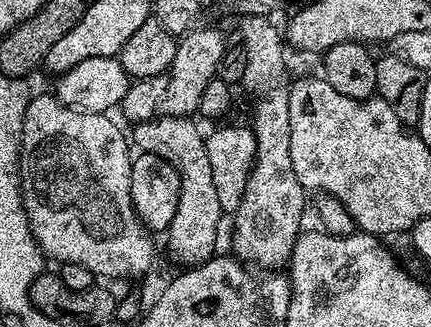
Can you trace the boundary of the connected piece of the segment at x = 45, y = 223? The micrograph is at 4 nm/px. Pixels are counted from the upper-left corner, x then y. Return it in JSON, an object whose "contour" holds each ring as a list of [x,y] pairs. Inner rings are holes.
{"contour":[[[49,93],[49,95],[34,94],[27,105],[27,113],[23,121],[23,133],[21,134],[21,173],[23,176],[21,189],[25,196],[25,212],[27,213],[29,228],[35,237],[35,241],[41,247],[42,255],[50,260],[57,259],[58,264],[83,265],[85,268],[91,269],[94,277],[101,278],[102,275],[105,279],[137,279],[140,275],[145,275],[152,269],[153,262],[157,259],[157,247],[153,244],[154,236],[138,217],[131,201],[131,165],[133,159],[131,154],[129,155],[129,151],[131,152],[130,140],[127,138],[126,132],[124,135],[109,118],[110,116],[105,113],[76,111],[70,107],[64,107],[57,100],[56,94],[53,93]]]}

